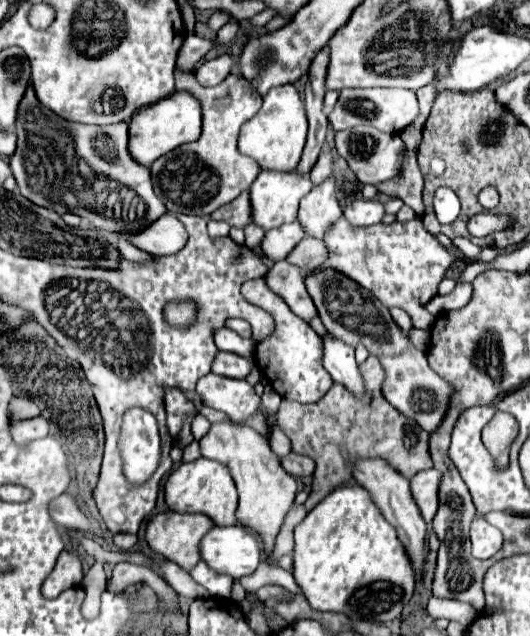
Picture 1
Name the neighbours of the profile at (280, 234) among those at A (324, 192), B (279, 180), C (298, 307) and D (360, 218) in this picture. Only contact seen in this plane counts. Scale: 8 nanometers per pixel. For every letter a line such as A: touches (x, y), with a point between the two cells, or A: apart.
A: touches (301, 227)
B: touches (280, 226)
C: touches (276, 261)
D: apart

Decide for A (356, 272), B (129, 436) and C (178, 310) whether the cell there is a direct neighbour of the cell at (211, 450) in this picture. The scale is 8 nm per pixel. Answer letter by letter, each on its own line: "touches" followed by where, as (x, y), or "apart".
A: apart
B: apart
C: apart

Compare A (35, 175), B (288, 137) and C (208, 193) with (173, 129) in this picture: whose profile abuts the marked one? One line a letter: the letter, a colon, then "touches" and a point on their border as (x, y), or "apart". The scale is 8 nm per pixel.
A: touches (128, 150)
B: apart
C: touches (201, 125)

